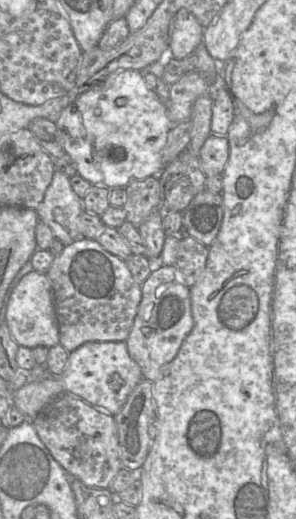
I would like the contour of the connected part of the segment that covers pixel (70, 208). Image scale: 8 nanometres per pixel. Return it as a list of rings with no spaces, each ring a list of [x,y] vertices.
[[[55,170],[52,181],[45,191],[44,198],[36,209],[39,220],[48,225],[54,237],[66,246],[78,238],[85,238],[81,236],[78,229],[78,220],[83,210],[82,199],[73,191],[70,177],[61,171]]]

